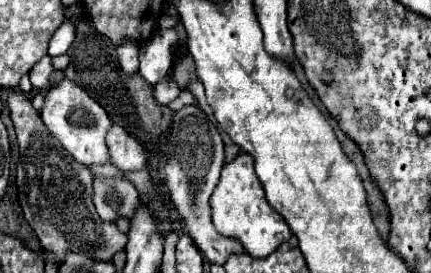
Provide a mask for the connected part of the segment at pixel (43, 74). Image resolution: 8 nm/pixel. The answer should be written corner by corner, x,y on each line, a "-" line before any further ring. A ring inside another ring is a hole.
45,55
29,72
31,85
36,92
42,92
48,89
49,78
51,72
54,71
52,67
52,57

